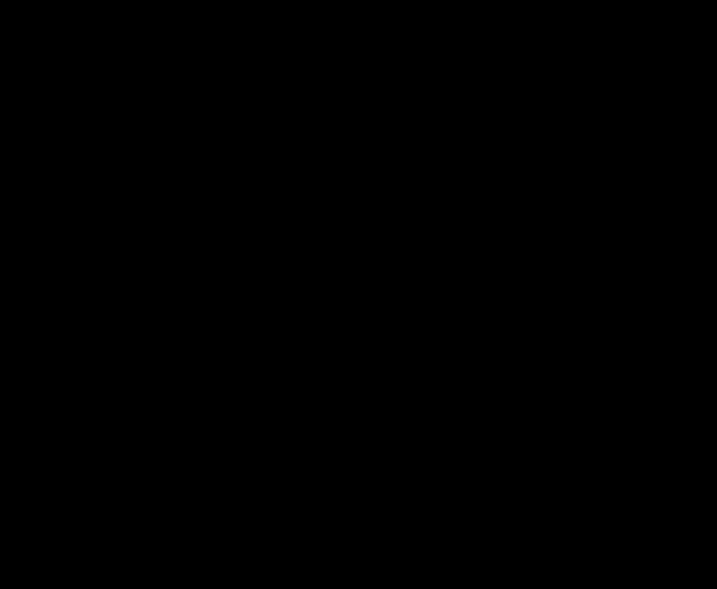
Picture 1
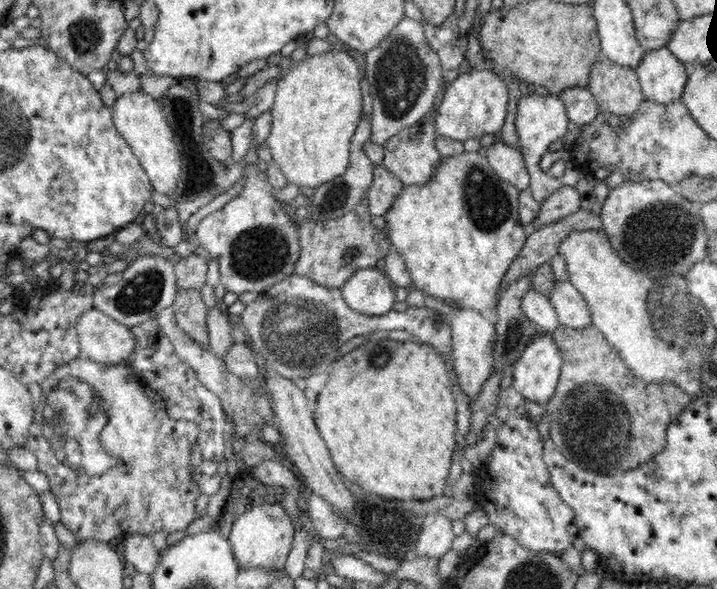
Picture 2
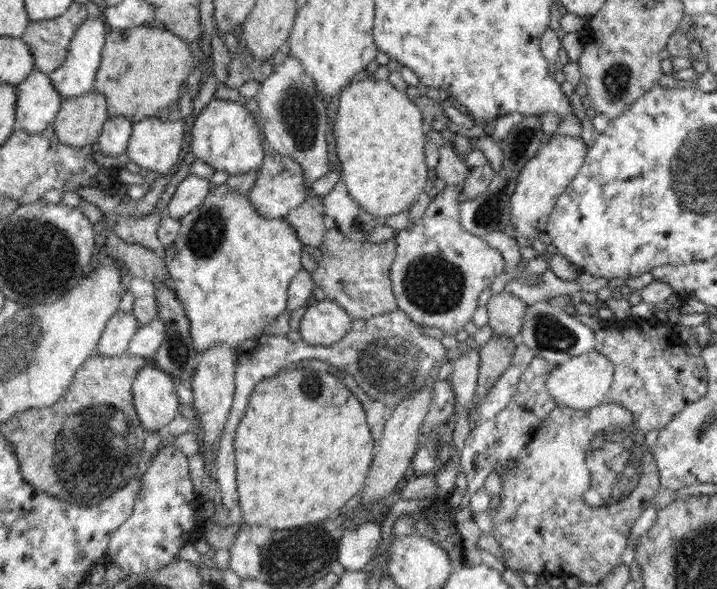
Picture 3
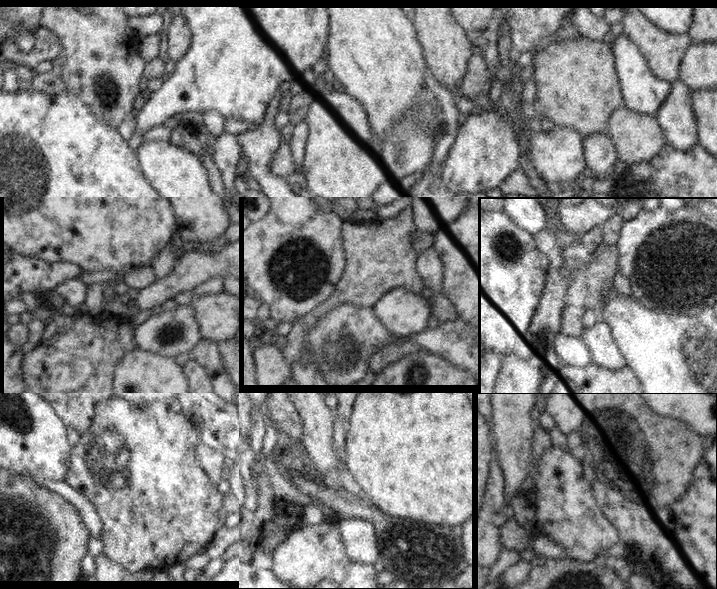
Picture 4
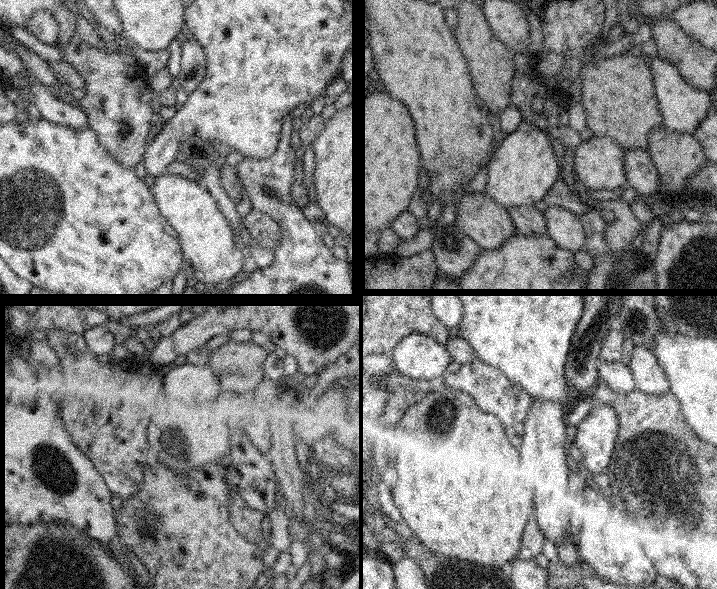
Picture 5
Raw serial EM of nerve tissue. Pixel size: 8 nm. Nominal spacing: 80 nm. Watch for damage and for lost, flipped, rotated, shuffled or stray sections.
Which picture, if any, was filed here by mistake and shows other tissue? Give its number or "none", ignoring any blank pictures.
none

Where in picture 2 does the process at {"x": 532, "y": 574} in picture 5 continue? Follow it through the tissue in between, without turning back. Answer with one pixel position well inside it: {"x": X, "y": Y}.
{"x": 435, "y": 538}

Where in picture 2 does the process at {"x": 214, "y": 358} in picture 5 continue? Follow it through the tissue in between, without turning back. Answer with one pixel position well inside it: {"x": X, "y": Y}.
{"x": 191, "y": 274}

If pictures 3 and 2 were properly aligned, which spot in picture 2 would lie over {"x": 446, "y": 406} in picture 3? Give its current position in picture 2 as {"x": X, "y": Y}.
{"x": 246, "y": 372}

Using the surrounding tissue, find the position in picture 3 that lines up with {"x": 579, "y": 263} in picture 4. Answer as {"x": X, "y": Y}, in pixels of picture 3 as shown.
{"x": 132, "y": 255}

